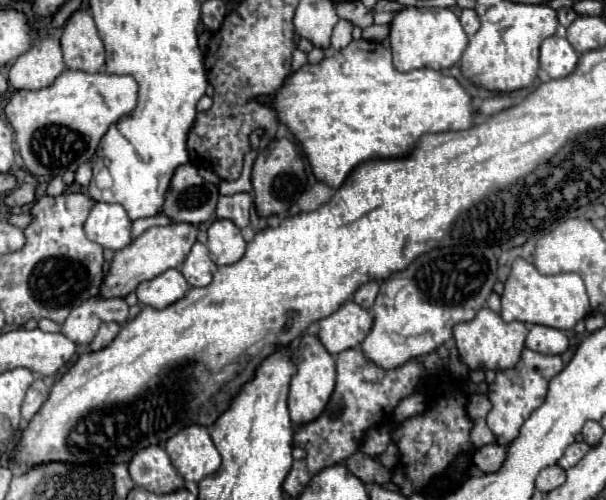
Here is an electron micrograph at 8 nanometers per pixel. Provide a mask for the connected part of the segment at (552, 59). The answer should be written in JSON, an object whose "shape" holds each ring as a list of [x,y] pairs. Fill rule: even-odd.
{"shape":[[[552,35],[542,41],[540,45],[540,67],[552,77],[560,79],[572,73],[572,69],[578,63],[578,53],[572,49],[572,45],[558,35]]]}

